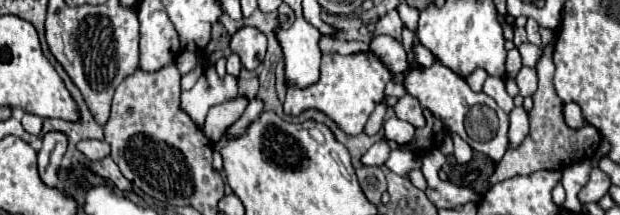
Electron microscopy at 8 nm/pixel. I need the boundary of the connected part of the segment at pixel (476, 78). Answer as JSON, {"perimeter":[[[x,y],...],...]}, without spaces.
{"perimeter":[[[479,68],[479,70],[475,70],[473,74],[469,74],[469,76],[467,76],[467,84],[471,86],[471,90],[473,90],[473,92],[479,92],[479,90],[483,88],[485,78],[487,78],[487,72],[485,72],[483,68]]]}

